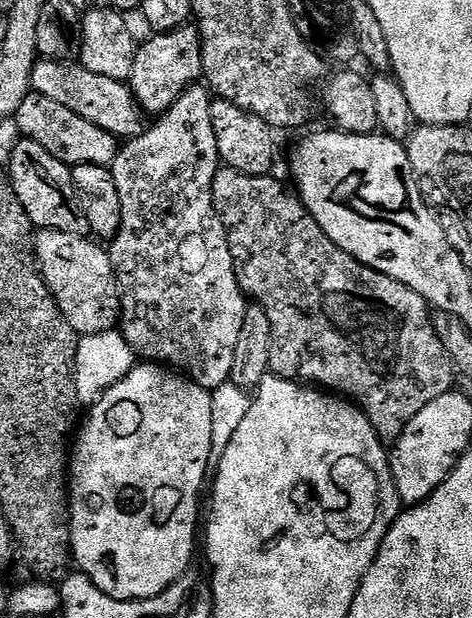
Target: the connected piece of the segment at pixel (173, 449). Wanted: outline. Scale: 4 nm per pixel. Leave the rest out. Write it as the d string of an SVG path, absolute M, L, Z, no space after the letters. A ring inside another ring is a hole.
M137 364L133 371L119 384L115 384L99 401L92 403L89 419L82 421L75 445L71 450L71 473L69 483L69 531L71 532L72 557L79 570L94 581L107 596L121 601L143 600L158 596L168 585L175 584L190 569L193 558L193 545L199 542L199 522L197 526L197 505L200 504L201 489L206 489L205 473L211 470L209 457L213 455L211 444L211 404L213 395L195 384L189 378L160 364Z

